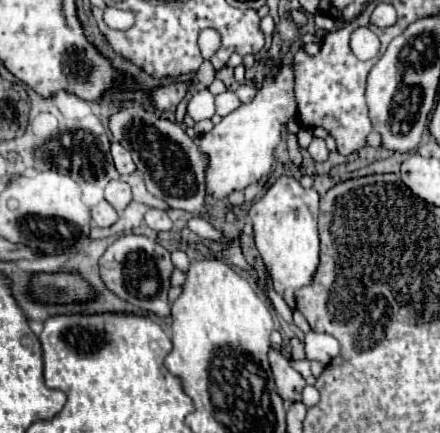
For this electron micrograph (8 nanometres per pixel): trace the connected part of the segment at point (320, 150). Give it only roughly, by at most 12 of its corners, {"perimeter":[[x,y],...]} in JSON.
{"perimeter":[[323,138],[311,140],[307,150],[315,162],[329,156]]}

